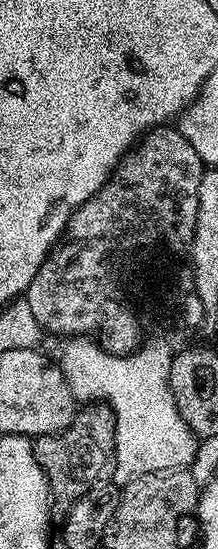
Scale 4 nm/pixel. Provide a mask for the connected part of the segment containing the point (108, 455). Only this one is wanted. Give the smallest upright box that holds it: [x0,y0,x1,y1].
[33,405,115,517]

